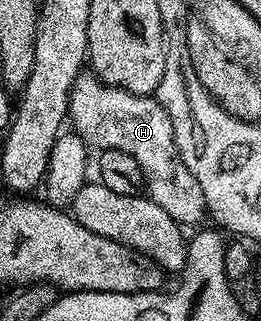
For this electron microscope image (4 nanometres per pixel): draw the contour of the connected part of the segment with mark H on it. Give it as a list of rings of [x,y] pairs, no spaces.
[[[83,73],[76,77],[70,90],[68,119],[74,122],[76,134],[91,148],[98,147],[99,152],[120,149],[133,157],[142,170],[145,194],[168,217],[180,225],[207,218],[204,189],[188,173],[188,165],[184,165],[176,145],[176,133],[172,133],[172,117],[168,117],[164,105],[154,95],[128,93],[119,87],[109,87],[93,73]]]

